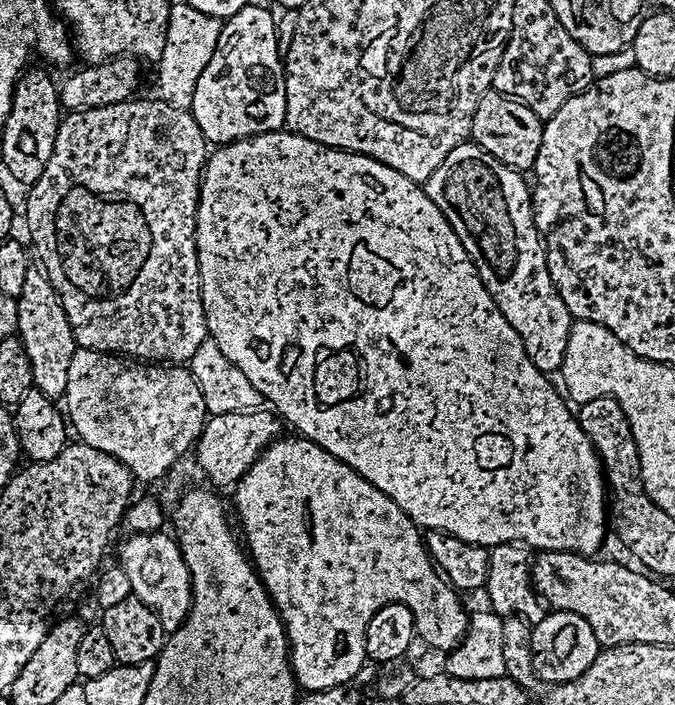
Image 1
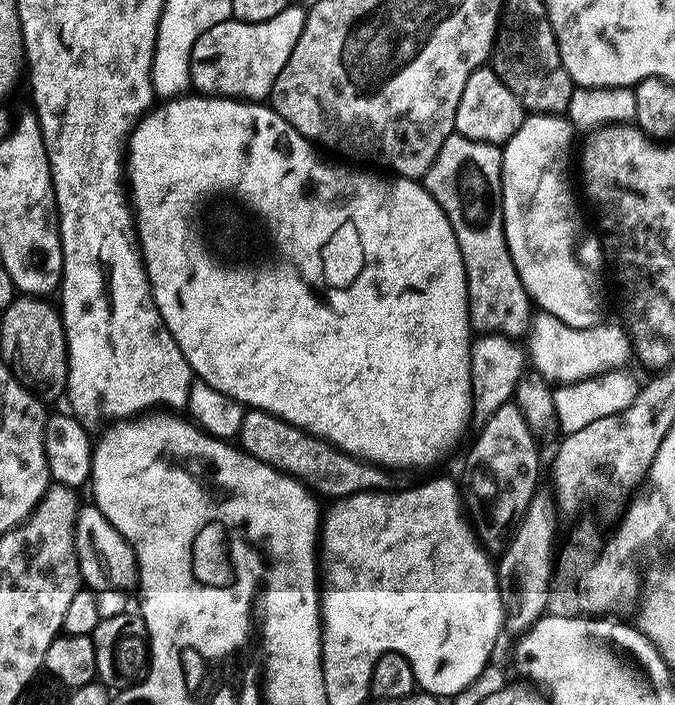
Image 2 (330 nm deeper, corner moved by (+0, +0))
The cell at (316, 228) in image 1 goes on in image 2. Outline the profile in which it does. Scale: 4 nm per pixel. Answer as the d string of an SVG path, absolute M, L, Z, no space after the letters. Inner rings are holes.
M185 94L161 104L164 104L161 108L153 107L130 133L130 139L126 144L126 180L130 185L130 204L134 209L134 227L138 237L138 247L144 262L144 269L148 271L148 282L152 286L152 297L156 303L156 309L160 311L164 325L178 342L182 354L188 359L188 365L192 367L193 373L203 383L214 386L214 390L222 390L222 394L234 398L239 404L252 410L271 412L274 416L281 416L286 423L298 426L305 432L310 432L313 436L342 449L349 456L358 456L361 460L368 461L369 464L383 466L388 470L420 468L423 464L430 464L439 456L446 455L455 446L456 439L463 434L468 420L473 419L472 375L470 374L472 340L470 335L468 336L468 332L470 333L468 287L466 286L462 254L458 250L458 238L454 238L454 230L450 226L446 214L438 206L438 202L434 202L434 198L425 190L423 183L403 178L387 180L384 176L371 176L368 172L351 172L348 168L335 168L334 165L327 164L315 152L317 149L301 132L294 130L294 126L285 122L273 108L260 102L245 102L203 94Z

